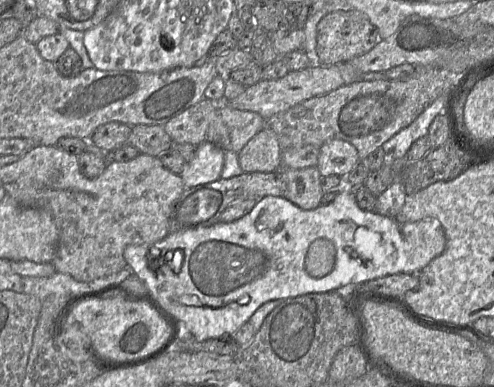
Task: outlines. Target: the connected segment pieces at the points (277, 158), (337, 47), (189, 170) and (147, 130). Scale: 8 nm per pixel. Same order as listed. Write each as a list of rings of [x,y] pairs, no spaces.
[[[266,126],[238,152],[244,172],[274,172],[282,168],[282,149],[276,134]]]
[[[335,10],[324,15],[317,25],[317,54],[322,65],[350,62],[367,53],[380,41],[378,29],[362,13],[355,10]]]
[[[205,141],[198,145],[195,158],[185,163],[180,173],[186,188],[210,183],[221,178],[225,151],[214,143]]]
[[[159,125],[133,126],[128,144],[137,148],[140,153],[155,157],[175,145],[163,127]]]

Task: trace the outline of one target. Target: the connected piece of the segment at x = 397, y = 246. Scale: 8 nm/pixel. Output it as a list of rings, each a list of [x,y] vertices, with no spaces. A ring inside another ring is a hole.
[[[344,184],[340,187],[340,191],[331,203],[321,204],[313,210],[303,210],[285,197],[265,196],[256,202],[248,214],[233,222],[225,223],[220,221],[208,227],[169,233],[164,239],[153,245],[128,245],[124,250],[124,258],[133,269],[134,272],[132,273],[147,287],[153,299],[164,307],[173,319],[185,324],[187,330],[196,340],[205,341],[222,336],[233,336],[265,302],[293,298],[308,293],[329,291],[344,293],[345,290],[358,287],[366,281],[387,275],[397,273],[418,274],[444,251],[446,237],[439,221],[424,219],[411,223],[399,223],[394,218],[382,216],[377,212],[364,211],[356,203],[354,190]]]

